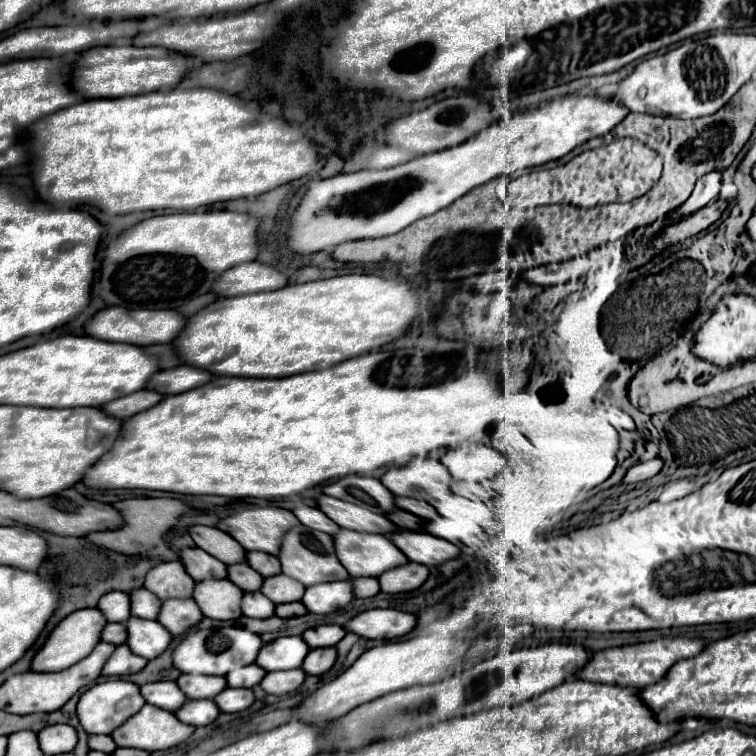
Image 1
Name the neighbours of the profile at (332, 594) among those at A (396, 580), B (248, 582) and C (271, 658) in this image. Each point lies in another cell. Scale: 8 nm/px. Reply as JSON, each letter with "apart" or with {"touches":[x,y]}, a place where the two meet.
{"A":"apart","B":"apart","C":"apart"}

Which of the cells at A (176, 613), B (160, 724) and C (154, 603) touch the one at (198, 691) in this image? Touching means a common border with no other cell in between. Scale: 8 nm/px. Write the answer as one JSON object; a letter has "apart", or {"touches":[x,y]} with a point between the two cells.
{"A":"apart","B":"apart","C":"apart"}

